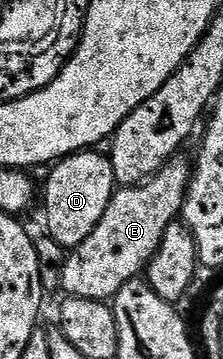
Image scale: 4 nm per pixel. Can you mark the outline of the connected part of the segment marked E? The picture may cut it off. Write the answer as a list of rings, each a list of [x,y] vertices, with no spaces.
[[[181,157],[169,159],[162,170],[155,171],[135,187],[120,187],[112,195],[102,221],[82,241],[82,245],[67,252],[62,269],[60,291],[73,299],[111,300],[131,279],[147,268],[160,247],[162,237],[171,223],[181,218],[193,164]]]

